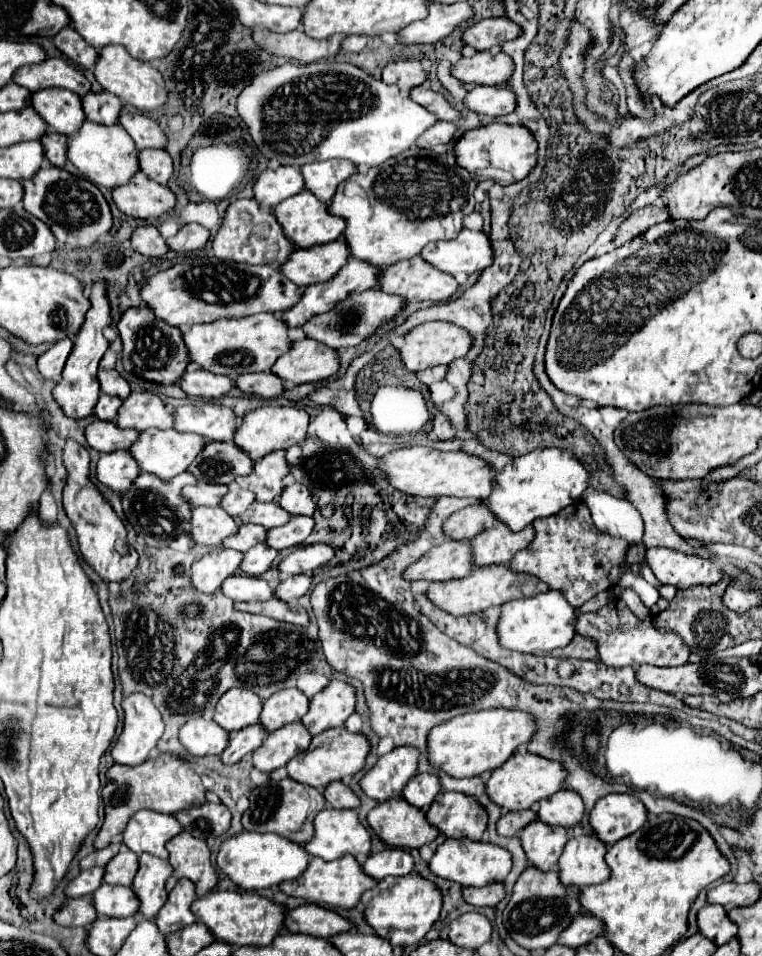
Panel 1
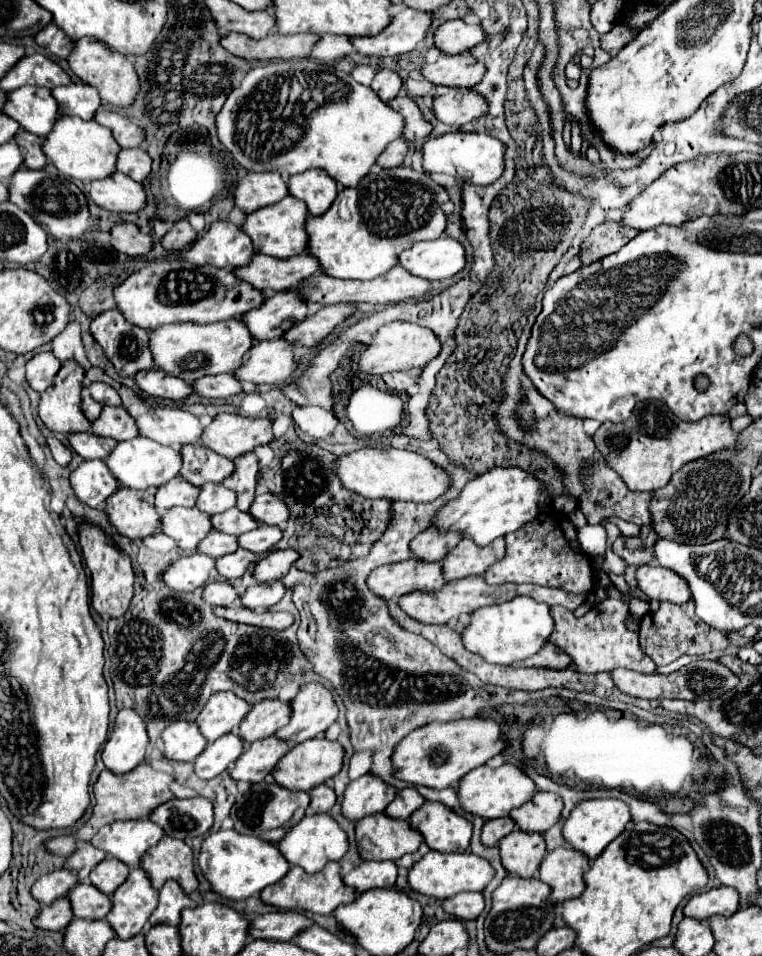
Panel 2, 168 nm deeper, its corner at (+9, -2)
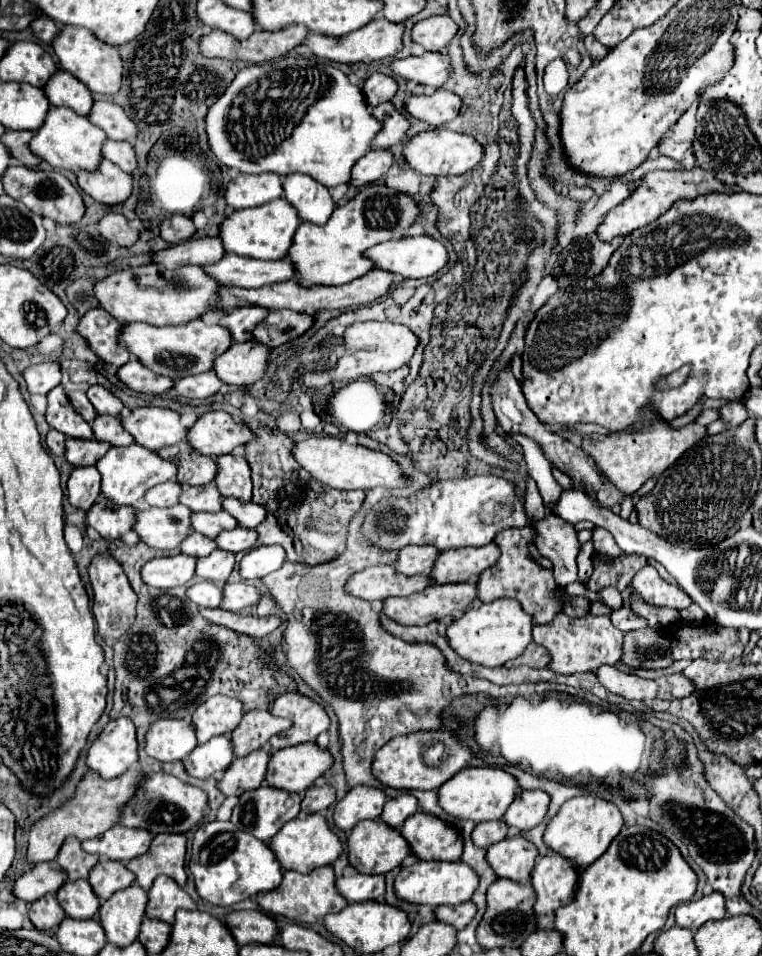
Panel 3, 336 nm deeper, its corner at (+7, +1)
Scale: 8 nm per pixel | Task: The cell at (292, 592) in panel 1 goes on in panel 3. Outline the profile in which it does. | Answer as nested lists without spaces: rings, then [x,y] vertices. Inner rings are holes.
[[[226,583],[224,585],[224,601],[220,607],[228,609],[228,611],[242,611],[245,607],[252,607],[258,605],[262,599],[262,591],[252,585],[252,583]]]

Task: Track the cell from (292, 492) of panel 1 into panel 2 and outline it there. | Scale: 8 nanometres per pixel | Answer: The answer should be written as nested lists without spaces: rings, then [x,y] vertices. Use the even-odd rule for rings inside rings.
[[[270,492],[256,494],[254,504],[250,506],[248,512],[250,512],[250,516],[254,516],[254,520],[264,522],[264,524],[272,524],[272,526],[280,526],[288,520],[286,504]]]

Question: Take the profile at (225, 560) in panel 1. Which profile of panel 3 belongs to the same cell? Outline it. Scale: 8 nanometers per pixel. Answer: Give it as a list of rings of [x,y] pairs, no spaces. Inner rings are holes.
[[[178,553],[172,557],[152,559],[142,569],[142,579],[160,589],[172,589],[188,585],[196,575],[196,557]]]

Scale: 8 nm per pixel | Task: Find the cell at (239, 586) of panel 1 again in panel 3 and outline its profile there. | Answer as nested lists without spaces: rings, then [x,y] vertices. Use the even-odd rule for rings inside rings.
[[[198,581],[188,589],[190,601],[194,601],[200,607],[220,607],[220,601],[224,597],[224,589],[218,583],[212,581]]]

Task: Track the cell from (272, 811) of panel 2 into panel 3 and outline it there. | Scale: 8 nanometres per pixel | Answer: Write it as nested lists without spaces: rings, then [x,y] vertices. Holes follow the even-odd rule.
[[[264,785],[264,787],[252,789],[252,791],[246,791],[240,795],[240,799],[232,811],[232,823],[240,831],[246,831],[246,833],[254,835],[256,839],[268,843],[282,829],[282,825],[286,821],[294,819],[300,813],[300,803],[302,803],[302,795]]]

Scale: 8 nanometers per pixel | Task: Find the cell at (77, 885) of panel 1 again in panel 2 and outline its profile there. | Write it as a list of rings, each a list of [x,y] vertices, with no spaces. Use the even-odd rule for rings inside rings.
[[[60,868],[38,878],[38,882],[34,882],[32,898],[36,898],[40,904],[52,904],[56,898],[66,896],[70,888],[74,888],[76,884],[78,884],[76,874],[66,868]]]

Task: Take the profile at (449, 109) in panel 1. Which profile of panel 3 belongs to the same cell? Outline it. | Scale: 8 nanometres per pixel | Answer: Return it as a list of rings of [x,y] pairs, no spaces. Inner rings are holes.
[[[392,101],[380,103],[372,109],[372,115],[380,121],[384,121],[384,129],[378,133],[376,141],[372,141],[372,147],[392,147],[406,139],[406,133],[410,129],[410,121],[406,115],[402,115]]]

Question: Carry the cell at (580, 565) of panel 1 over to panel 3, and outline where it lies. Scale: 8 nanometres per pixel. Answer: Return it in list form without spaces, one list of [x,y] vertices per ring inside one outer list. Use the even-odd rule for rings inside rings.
[[[526,525],[522,529],[506,529],[496,535],[496,543],[500,545],[500,559],[496,565],[488,567],[484,573],[480,573],[478,579],[478,599],[482,603],[490,603],[500,597],[514,597],[522,603],[522,609],[526,613],[532,613],[534,623],[548,621],[548,609],[534,609],[548,605],[548,593],[550,593],[550,569],[538,565],[530,555],[530,545],[534,545],[536,531],[532,525]]]

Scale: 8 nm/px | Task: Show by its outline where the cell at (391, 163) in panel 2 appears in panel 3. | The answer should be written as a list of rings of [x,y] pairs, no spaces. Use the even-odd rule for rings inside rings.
[[[372,149],[354,165],[352,183],[360,187],[370,181],[376,181],[390,169],[392,163],[394,163],[394,155],[390,149]]]

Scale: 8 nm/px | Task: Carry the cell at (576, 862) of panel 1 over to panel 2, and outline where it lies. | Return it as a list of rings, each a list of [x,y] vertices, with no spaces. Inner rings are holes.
[[[562,846],[542,860],[540,880],[546,882],[552,892],[546,898],[550,904],[560,904],[570,898],[578,898],[584,892],[584,872],[588,872],[590,860],[574,848]]]

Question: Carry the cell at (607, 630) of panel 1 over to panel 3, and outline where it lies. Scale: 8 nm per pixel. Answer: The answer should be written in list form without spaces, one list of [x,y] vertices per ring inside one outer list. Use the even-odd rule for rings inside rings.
[[[556,613],[550,623],[536,625],[532,629],[532,637],[538,645],[544,645],[550,651],[552,661],[548,667],[564,675],[596,671],[602,665],[616,665],[622,659],[624,633],[612,625],[610,615],[568,617],[566,613]]]

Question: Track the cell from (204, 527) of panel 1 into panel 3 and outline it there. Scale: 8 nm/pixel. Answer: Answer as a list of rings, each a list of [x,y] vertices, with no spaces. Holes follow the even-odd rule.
[[[186,505],[144,509],[138,513],[134,531],[150,547],[178,549],[178,545],[192,533],[192,511]]]

